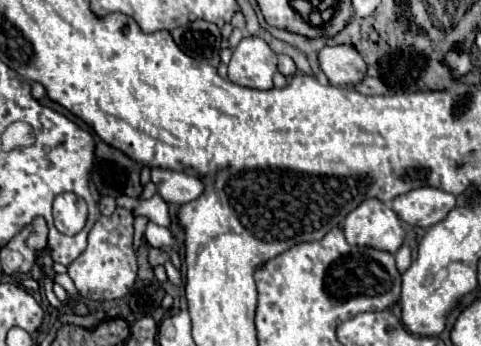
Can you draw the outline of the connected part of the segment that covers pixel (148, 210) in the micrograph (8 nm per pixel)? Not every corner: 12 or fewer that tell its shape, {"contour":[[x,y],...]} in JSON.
{"contour":[[120,195],[118,205],[170,229],[168,205],[160,195],[146,201]]}

